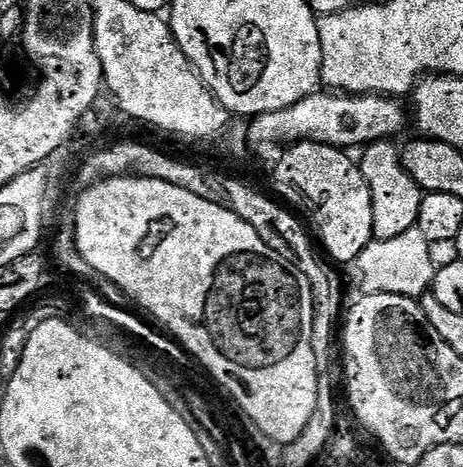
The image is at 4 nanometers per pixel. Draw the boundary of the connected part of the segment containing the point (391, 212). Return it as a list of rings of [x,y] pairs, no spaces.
[[[391,140],[373,142],[362,151],[361,157],[361,169],[373,200],[373,232],[375,238],[381,241],[393,240],[417,226],[425,193],[403,167],[403,155],[395,144]]]

